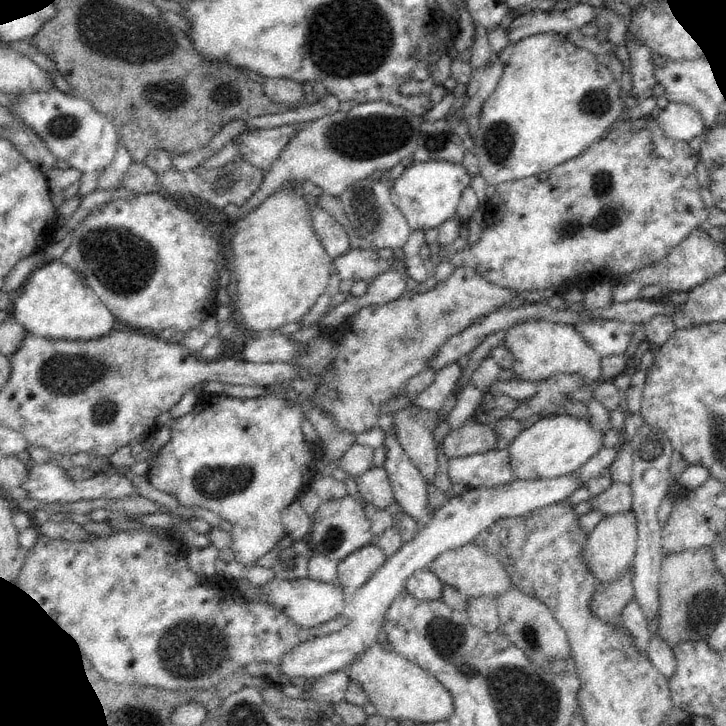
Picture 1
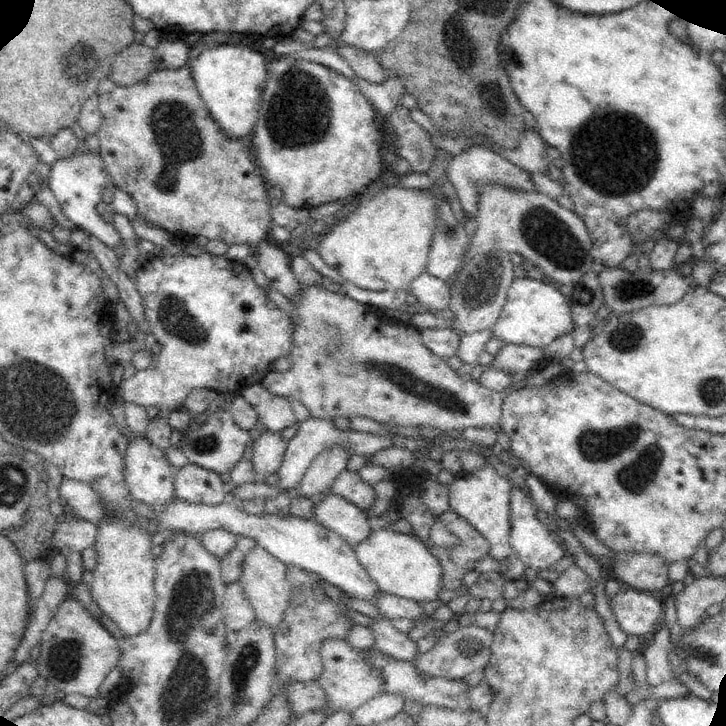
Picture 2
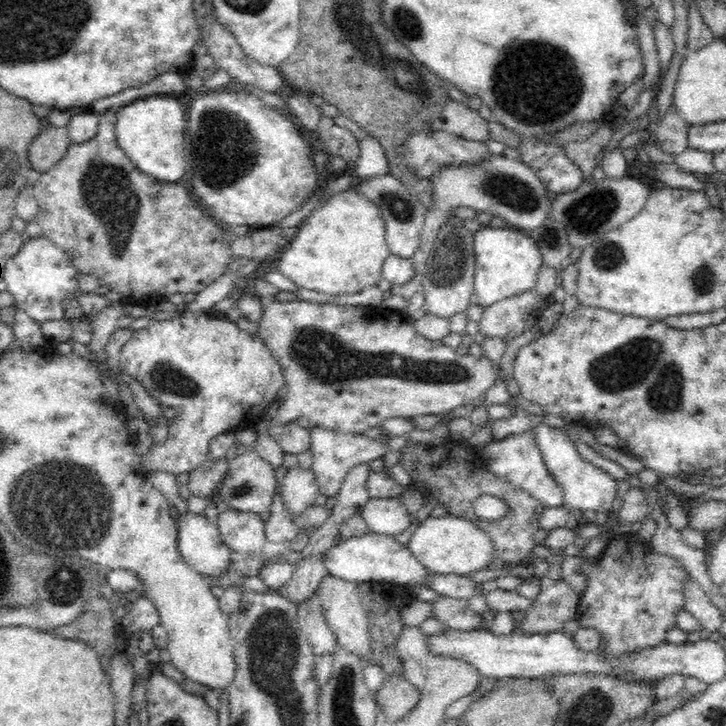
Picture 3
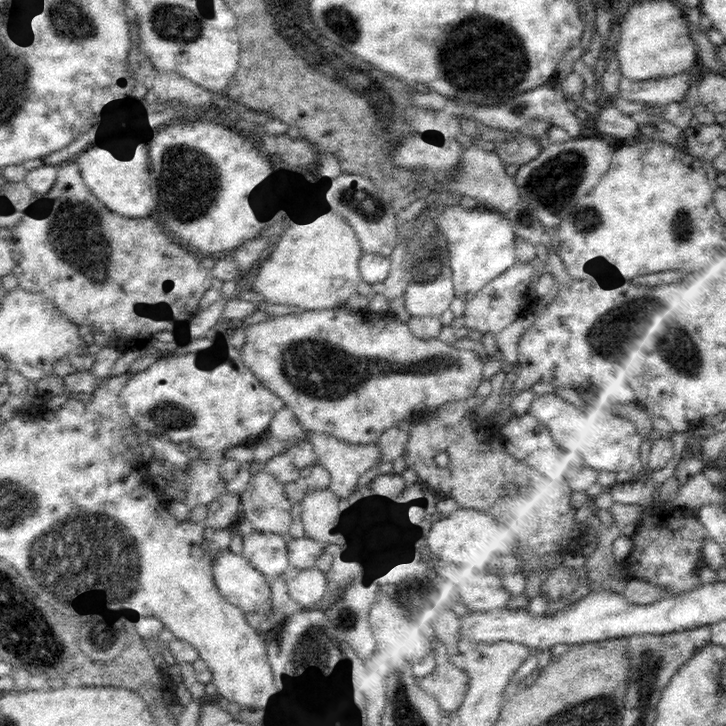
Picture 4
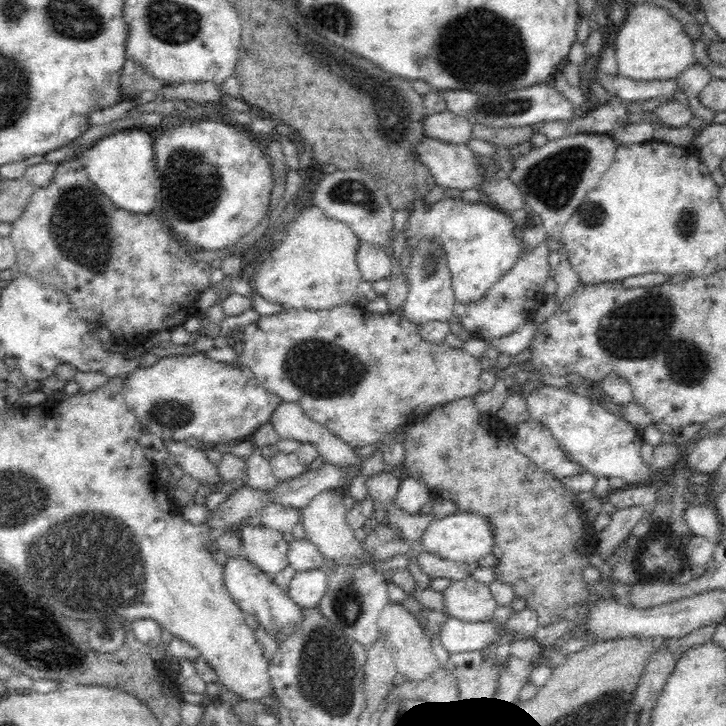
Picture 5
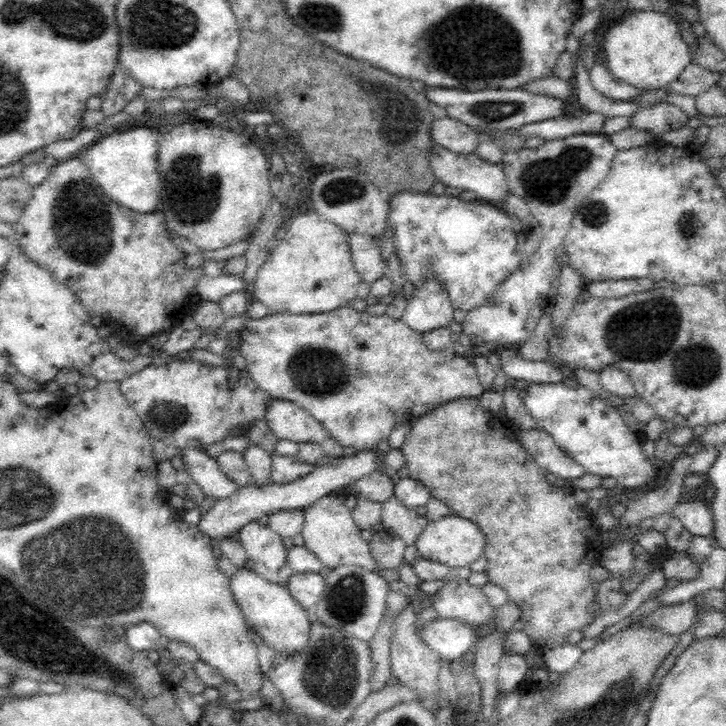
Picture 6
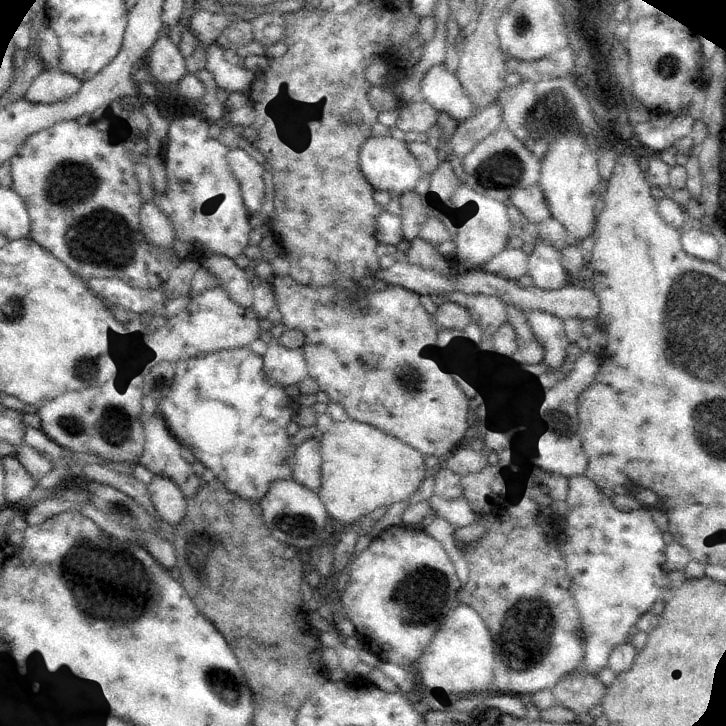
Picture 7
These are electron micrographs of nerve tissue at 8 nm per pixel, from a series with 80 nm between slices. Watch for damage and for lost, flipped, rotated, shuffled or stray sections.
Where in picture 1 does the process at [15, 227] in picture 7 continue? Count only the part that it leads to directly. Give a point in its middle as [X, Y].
[682, 122]

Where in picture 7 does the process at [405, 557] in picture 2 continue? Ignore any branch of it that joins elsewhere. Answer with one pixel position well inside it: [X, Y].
[386, 163]

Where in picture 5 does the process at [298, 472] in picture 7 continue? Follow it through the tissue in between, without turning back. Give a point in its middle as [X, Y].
[374, 263]

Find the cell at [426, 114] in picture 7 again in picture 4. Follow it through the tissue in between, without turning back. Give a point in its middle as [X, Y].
[481, 594]

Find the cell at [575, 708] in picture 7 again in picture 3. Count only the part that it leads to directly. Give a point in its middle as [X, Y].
[51, 146]

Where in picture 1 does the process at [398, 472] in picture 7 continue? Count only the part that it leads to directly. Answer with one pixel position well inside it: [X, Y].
[280, 269]

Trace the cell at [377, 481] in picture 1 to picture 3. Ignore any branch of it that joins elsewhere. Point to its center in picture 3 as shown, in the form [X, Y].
[300, 489]

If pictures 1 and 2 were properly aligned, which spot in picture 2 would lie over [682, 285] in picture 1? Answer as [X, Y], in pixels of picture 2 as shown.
[617, 571]

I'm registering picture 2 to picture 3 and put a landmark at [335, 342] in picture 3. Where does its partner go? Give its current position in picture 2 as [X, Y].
[343, 335]

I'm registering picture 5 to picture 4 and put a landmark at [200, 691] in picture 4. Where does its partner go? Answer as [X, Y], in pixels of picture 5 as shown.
[203, 687]

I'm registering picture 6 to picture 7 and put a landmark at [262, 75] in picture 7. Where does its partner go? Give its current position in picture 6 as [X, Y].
[600, 556]

